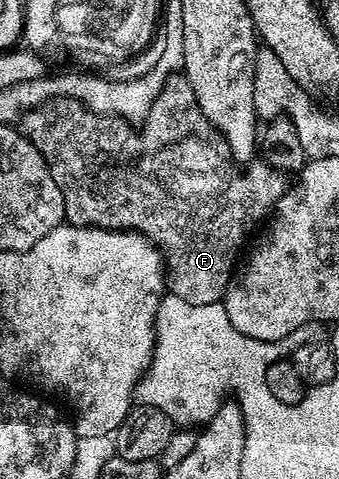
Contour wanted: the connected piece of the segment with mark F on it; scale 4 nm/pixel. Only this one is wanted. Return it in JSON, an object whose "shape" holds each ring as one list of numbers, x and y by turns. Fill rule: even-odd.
{"shape":[[159,57,150,62,154,65,154,70,159,72,152,87,150,102,147,102,146,111,141,117,127,117,122,112,111,112,110,109,96,109,90,105,90,101,83,97,78,97,74,93,54,93,50,101,39,105,37,108,27,108,21,114,20,132,22,136,34,144,36,151,40,151,42,158,48,163,52,171,52,179,56,179,56,187,64,195,64,211,66,221,71,225,80,227,94,227,95,229,120,229,131,233,138,233,141,237,146,237,158,248,162,254,164,268,166,270,166,283,169,292,175,297,184,299,184,303,193,305,203,305,204,303,219,303,225,298,226,288,230,286,232,278,235,276,236,268,234,264,238,261,238,252,242,249,242,244,246,241,246,236,269,218,274,205,282,198,288,188,286,182,287,174,283,170,265,163,250,163,241,173,239,166,230,155,230,149,226,146,226,141,218,134,218,130,211,125,208,118,202,114,200,107,196,103,196,95,192,87,187,83,182,66,170,66,167,70,162,70,163,61]]}

